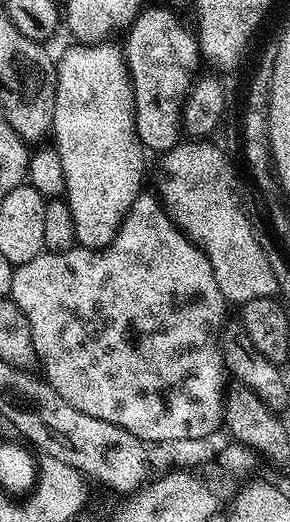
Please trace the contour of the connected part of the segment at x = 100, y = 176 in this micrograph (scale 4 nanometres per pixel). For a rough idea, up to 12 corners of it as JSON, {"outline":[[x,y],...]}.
{"outline":[[112,43],[58,57],[52,133],[76,245],[142,191],[132,76]]}

